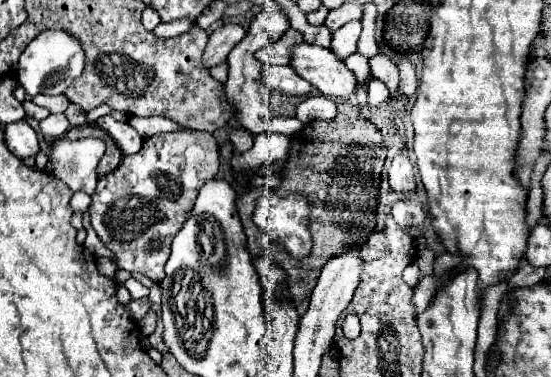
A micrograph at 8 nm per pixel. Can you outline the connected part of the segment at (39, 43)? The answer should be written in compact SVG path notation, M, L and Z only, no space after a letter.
M45 30L41 32L35 40L29 42L25 52L19 58L19 68L17 68L17 82L19 86L29 94L63 94L69 82L77 78L83 72L85 66L85 54L81 44L67 32L63 30Z

